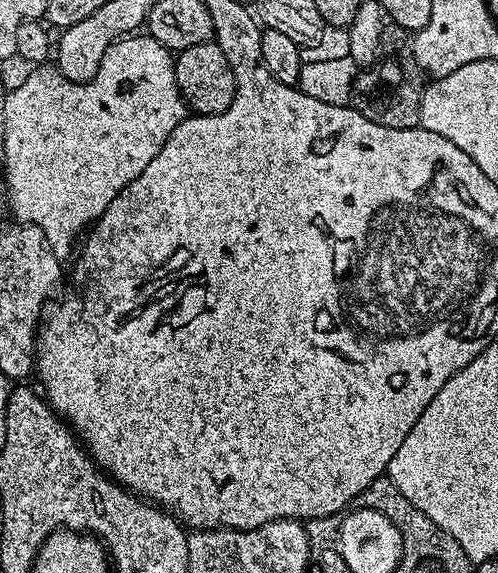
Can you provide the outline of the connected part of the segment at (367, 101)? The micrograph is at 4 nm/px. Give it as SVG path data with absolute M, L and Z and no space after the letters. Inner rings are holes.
M411 48L396 49L393 53L385 52L375 65L367 66L363 71L357 72L356 82L352 88L351 108L358 110L370 123L378 123L382 127L391 129L414 129L420 124L420 100L424 94L426 84L416 60L412 58Z

